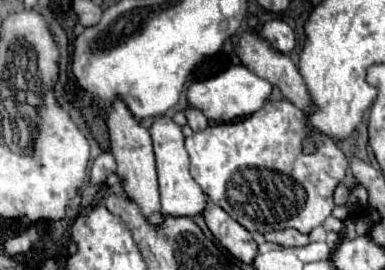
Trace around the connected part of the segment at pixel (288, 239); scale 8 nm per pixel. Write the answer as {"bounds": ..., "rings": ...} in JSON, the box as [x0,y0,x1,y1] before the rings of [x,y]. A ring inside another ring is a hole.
{"bounds":[263,228,309,246],"rings":[[[293,228],[277,230],[277,232],[265,232],[263,238],[267,242],[275,242],[275,244],[281,244],[281,246],[305,246],[305,244],[309,244],[309,236],[301,234]]]}

